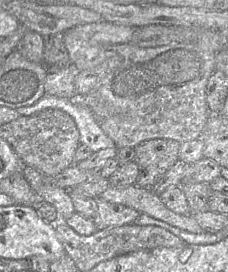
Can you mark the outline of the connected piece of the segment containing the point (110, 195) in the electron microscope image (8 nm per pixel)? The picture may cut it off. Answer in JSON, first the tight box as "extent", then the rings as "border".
{"extent":[100,185,203,233],"border":[[[135,185],[126,187],[109,186],[100,195],[106,201],[133,208],[138,213],[147,214],[190,233],[202,233],[203,228],[192,214],[180,215],[168,209],[152,189]]]}

